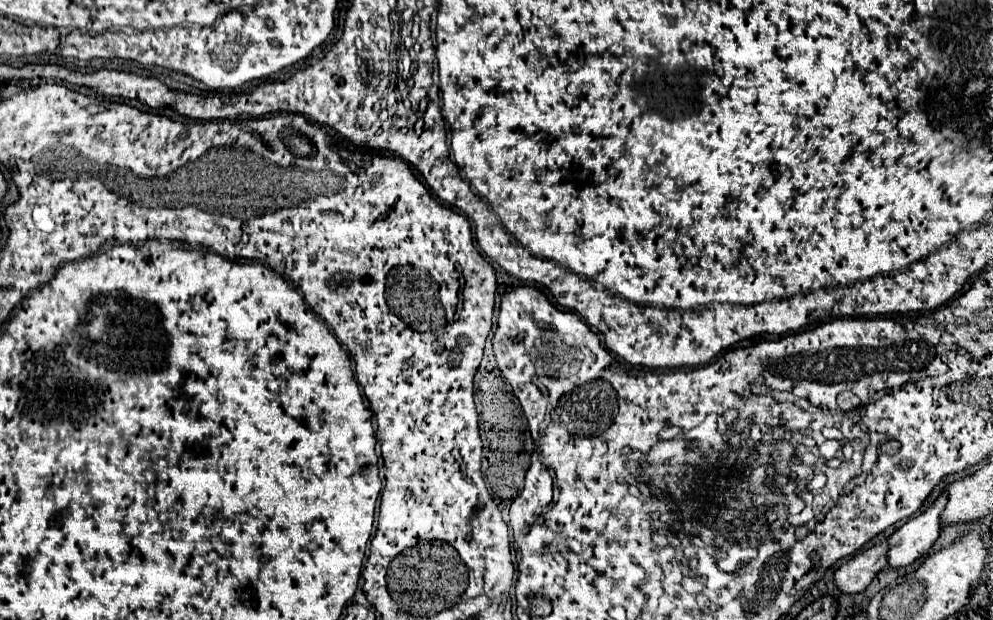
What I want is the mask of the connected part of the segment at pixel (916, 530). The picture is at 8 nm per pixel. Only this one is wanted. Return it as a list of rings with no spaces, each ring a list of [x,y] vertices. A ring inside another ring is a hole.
[[[947,488],[919,516],[905,522],[889,538],[889,566],[905,568],[927,554],[941,534],[941,514],[947,506]]]

